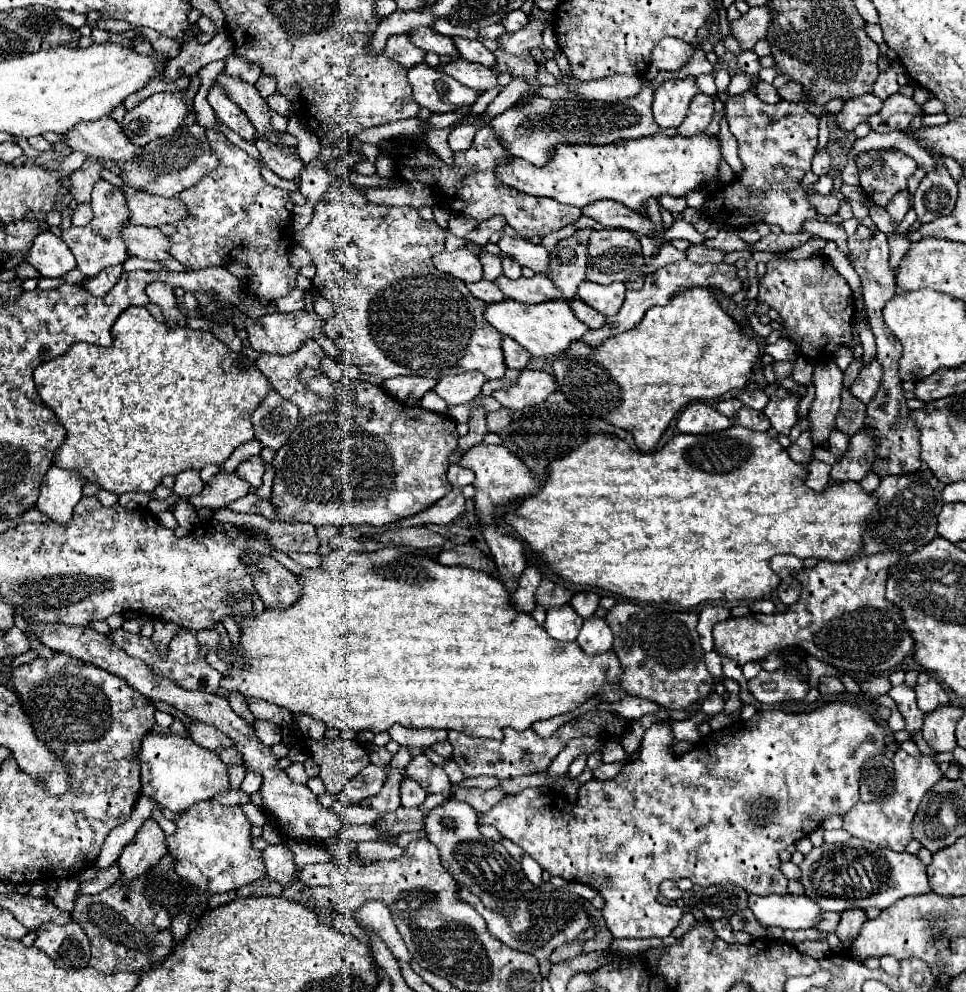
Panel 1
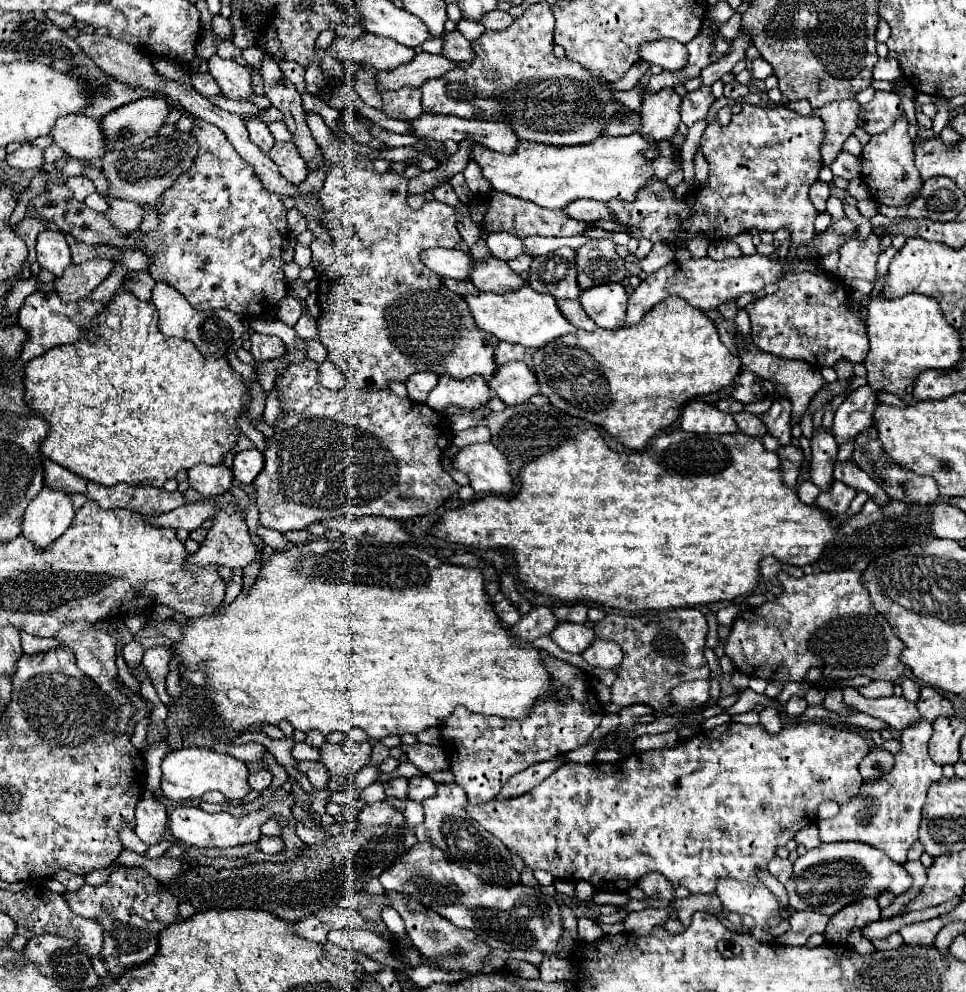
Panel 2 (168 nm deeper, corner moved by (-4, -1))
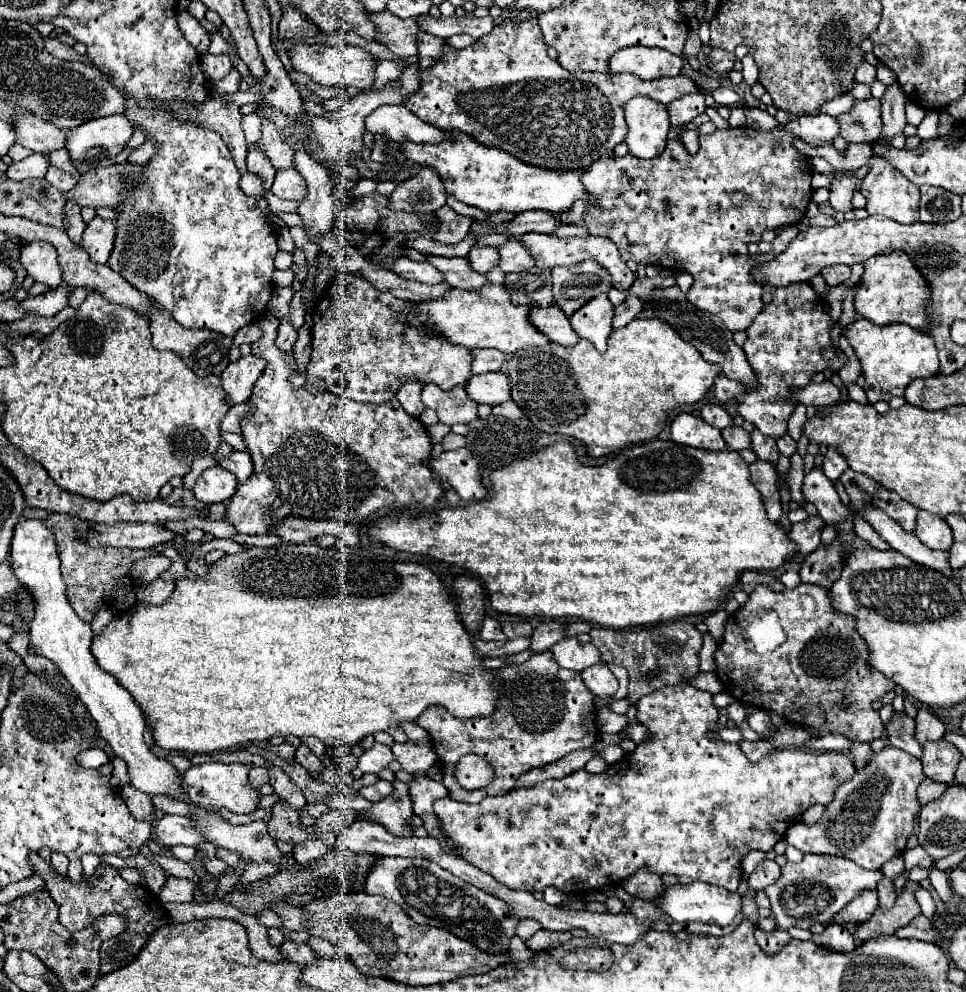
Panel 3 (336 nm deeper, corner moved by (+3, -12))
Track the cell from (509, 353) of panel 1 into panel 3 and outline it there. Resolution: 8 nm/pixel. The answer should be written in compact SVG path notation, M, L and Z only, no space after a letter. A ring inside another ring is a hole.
M476 350L474 362L472 362L472 374L484 374L484 372L496 372L506 362L506 354L500 350Z

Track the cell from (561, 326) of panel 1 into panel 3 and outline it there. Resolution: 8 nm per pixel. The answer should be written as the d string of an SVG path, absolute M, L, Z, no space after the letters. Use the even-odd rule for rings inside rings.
M486 284L484 290L478 290L478 292L466 292L466 290L452 288L450 294L446 294L444 298L438 298L432 302L418 302L416 310L418 310L418 318L408 318L406 314L402 314L402 320L430 324L434 332L442 334L448 342L466 346L470 350L496 348L506 354L514 354L516 350L522 350L528 346L550 344L550 338L542 334L530 322L532 308L512 304L510 292L500 284Z

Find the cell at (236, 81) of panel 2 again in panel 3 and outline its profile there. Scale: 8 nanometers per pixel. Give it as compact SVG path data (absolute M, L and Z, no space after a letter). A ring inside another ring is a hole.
M202 54L200 66L202 66L202 72L204 72L204 76L210 84L216 84L224 76L228 76L230 70L232 70L232 62L230 62L228 54L220 54L220 56Z

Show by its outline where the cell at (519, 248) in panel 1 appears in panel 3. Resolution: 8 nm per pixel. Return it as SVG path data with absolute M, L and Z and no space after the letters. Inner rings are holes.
M474 246L474 248L468 252L468 260L472 262L474 270L486 274L486 272L490 272L494 266L498 266L500 254L498 254L498 248L492 248L492 246Z

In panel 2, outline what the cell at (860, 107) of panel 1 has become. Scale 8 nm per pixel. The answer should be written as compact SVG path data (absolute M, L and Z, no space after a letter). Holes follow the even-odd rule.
M845 101L845 103L829 103L829 107L819 107L817 111L813 111L817 117L823 119L825 127L825 135L821 141L821 159L825 167L829 167L843 151L843 141L857 127L859 109L861 109L859 103Z

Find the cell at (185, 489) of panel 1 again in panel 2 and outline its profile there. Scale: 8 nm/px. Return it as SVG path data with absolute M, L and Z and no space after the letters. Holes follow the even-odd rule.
M195 465L189 469L189 485L205 499L229 491L233 483L233 471L227 465Z

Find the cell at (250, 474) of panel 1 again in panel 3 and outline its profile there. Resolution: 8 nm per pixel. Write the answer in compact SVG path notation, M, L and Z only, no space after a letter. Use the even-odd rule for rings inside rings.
M232 452L220 466L230 470L238 478L238 484L244 484L246 478L254 474L254 464L248 452Z

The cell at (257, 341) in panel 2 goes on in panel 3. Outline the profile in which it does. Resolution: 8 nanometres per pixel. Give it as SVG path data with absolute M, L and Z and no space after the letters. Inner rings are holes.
M246 354L238 362L232 362L220 376L222 388L228 394L228 402L230 404L246 402L252 394L258 376L262 376L264 368L266 368L266 360L254 354Z

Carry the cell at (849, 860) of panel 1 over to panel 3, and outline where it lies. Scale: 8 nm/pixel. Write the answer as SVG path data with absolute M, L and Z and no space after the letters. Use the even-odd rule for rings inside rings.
M808 854L800 864L788 862L782 868L782 878L768 886L766 894L772 904L772 914L778 920L778 928L810 928L816 922L828 924L854 896L864 890L876 890L882 878L880 870L864 870L846 858Z

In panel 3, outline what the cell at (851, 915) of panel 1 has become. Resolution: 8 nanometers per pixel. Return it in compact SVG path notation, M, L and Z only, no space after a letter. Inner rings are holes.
M858 894L858 898L854 898L854 902L850 902L850 906L844 906L834 922L836 924L844 924L844 922L852 922L852 924L862 924L866 922L874 910L878 908L878 896L874 894Z

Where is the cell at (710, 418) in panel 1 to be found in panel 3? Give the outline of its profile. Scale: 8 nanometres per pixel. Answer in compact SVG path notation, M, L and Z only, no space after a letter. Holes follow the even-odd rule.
M682 412L672 422L672 440L684 446L704 448L704 450L726 450L726 442L718 428L706 424L688 412Z

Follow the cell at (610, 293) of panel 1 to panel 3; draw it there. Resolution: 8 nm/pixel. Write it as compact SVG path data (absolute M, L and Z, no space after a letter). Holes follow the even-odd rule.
M600 294L576 310L570 316L570 322L580 338L590 340L598 352L606 352L608 338L612 334L612 318L614 306L606 294Z

